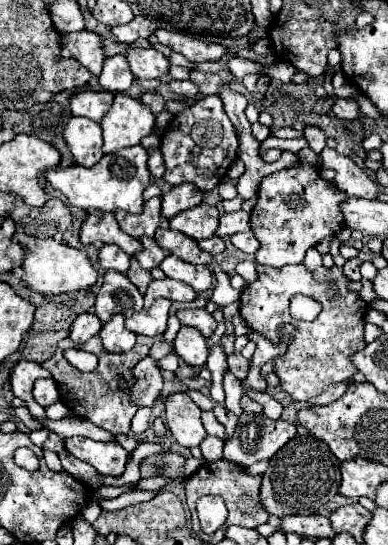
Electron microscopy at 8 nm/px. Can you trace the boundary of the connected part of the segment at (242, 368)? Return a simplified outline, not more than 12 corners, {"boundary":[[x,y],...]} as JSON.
{"boundary":[[235,339],[234,352],[227,356],[229,371],[245,380],[250,361],[242,355],[249,339]]}

